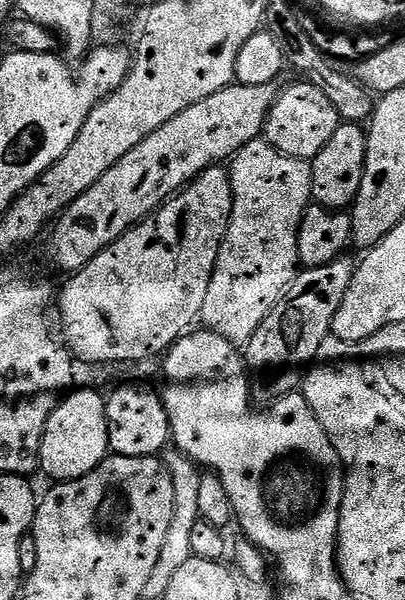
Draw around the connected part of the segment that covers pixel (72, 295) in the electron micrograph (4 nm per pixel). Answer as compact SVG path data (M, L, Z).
M213 165L103 252L96 254L92 262L73 273L56 296L60 331L71 353L79 361L87 360L90 364L126 364L129 360L161 357L169 350L179 336L193 327L192 322L200 318L232 208L229 171L221 165Z

